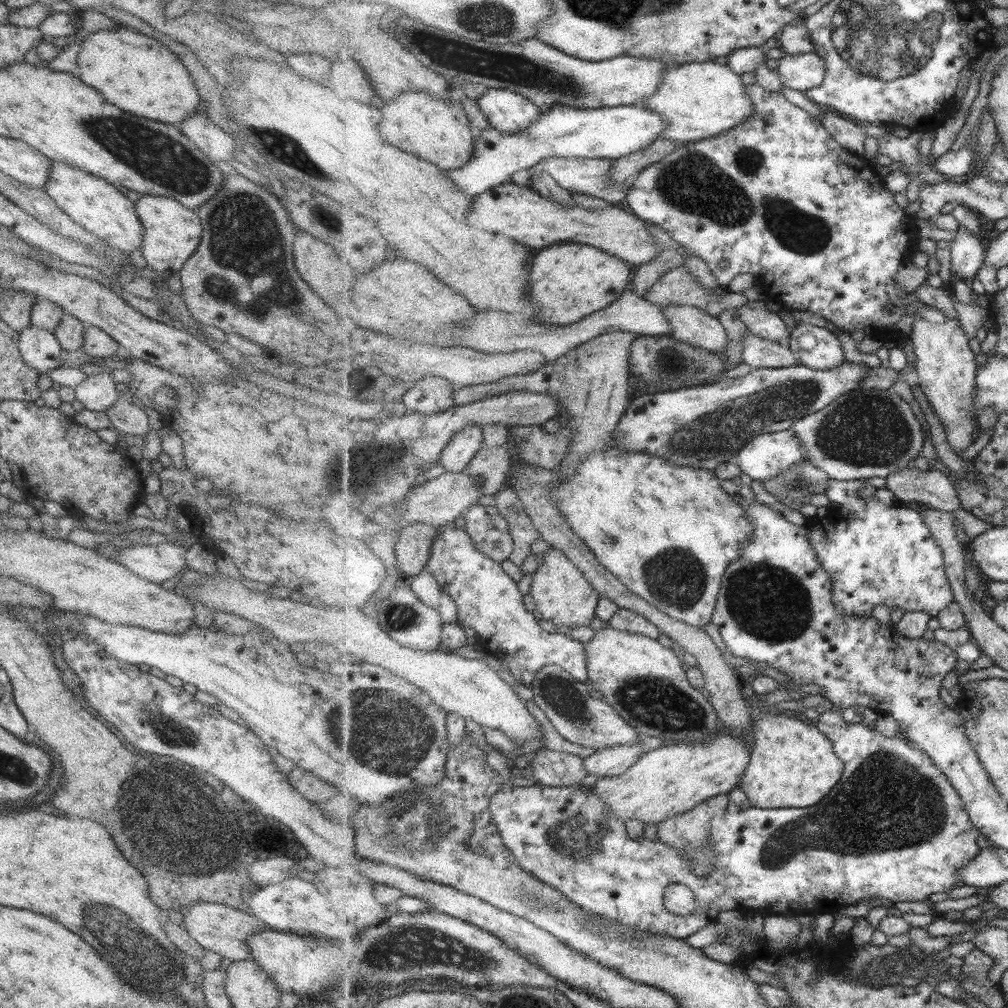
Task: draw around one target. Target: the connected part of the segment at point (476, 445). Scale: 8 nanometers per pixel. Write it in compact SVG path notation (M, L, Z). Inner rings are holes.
M483 425L467 427L465 431L457 433L441 453L440 464L447 473L461 473L469 468L473 458L484 448Z

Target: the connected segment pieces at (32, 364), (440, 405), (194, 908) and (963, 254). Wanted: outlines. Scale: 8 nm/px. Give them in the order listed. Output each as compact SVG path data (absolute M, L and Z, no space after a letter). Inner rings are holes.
M30 324L18 333L17 348L23 362L39 375L59 367L60 358L64 357L59 341L52 332Z
M427 375L402 396L410 412L431 416L453 408L453 385L446 378Z
M199 902L191 905L185 913L181 913L182 922L181 927L185 932L202 947L202 949L209 950L216 953L222 958L229 959L229 961L251 959L249 948L247 948L247 938L252 934L257 934L267 926L249 913L225 907L223 904Z
M961 226L951 241L950 248L951 270L955 273L955 278L970 282L986 262L986 250L983 249L981 240L975 233Z

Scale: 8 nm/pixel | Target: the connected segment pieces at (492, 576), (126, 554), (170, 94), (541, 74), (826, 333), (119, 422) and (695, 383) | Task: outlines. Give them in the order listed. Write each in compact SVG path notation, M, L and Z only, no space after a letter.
M441 526L438 533L426 569L436 576L439 584L457 603L457 623L463 628L473 628L476 635L489 642L490 649L501 654L516 682L531 686L537 671L548 664L556 664L588 684L585 645L565 632L548 633L543 630L539 620L528 611L515 580L501 568L500 562L477 548L464 526Z
M169 541L157 546L135 544L119 549L111 559L128 568L133 574L160 584L175 576L185 566L185 551L183 546Z
M114 23L105 30L88 34L79 43L81 52L77 54L75 73L83 84L103 94L107 102L135 116L170 125L195 113L201 99L193 79L157 39Z
M407 14L399 18L391 23L395 24L391 32L395 32L396 39L427 68L448 78L457 76L465 82L485 85L489 89L521 93L543 113L556 104L582 109L639 105L657 90L662 74L670 67L658 59L631 56L601 62L580 60L545 44L537 37L518 43L497 44L445 32Z
M808 323L794 324L790 328L787 344L801 365L817 370L838 367L845 360L841 340L827 328Z
M121 397L111 408L107 408L104 414L115 431L141 437L150 431L144 411L138 404L126 402Z
M637 335L632 344L630 366L633 381L655 383L662 390L679 390L698 387L720 380L722 372L727 370L726 358L721 351L707 350L681 342L671 335Z

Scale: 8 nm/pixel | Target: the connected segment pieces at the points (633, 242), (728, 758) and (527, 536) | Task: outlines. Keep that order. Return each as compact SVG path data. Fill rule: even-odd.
M512 182L485 191L473 197L472 201L473 210L468 214L470 224L486 230L490 235L513 237L529 248L542 250L564 242L581 243L600 248L638 267L647 264L661 252L645 220L613 206L603 211L583 209L577 204L563 207L535 192L531 185L521 187Z
M724 729L719 735L714 736L714 740L715 742L713 739L709 739L709 742L694 745L669 746L664 744L658 749L646 752L641 760L636 762L635 766L632 766L625 774L599 778L591 791L602 796L609 806L608 813L623 822L629 818L635 818L643 823L653 823L658 826L660 822L669 817L689 812L704 800L729 794L731 790L735 790L735 787L739 786L752 759L753 740L751 736L733 734Z
M504 486L495 495L495 501L503 518L509 523L510 533L515 541L515 550L508 559L519 567L531 554L533 542L541 539L541 534L535 528L519 496L511 487Z

